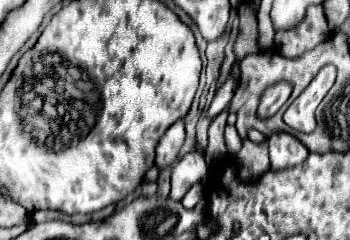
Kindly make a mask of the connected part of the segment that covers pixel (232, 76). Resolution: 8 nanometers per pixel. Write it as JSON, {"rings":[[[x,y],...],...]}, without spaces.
{"rings":[[[238,62],[232,64],[228,78],[226,78],[224,84],[216,90],[216,94],[214,94],[214,98],[212,98],[212,104],[210,104],[208,112],[206,112],[208,116],[216,116],[218,112],[222,112],[222,110],[230,104],[230,98],[232,98],[232,94],[234,94],[234,90],[236,90],[236,84],[238,84],[238,78],[240,78],[240,68],[238,68],[238,66],[240,66]]]}

